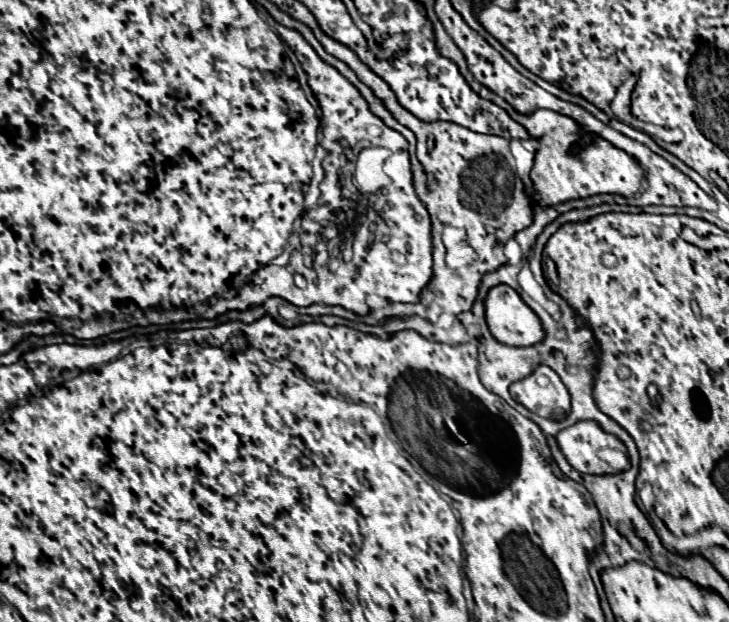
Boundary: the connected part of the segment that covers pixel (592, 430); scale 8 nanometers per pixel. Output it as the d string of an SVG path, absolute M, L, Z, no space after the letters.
M578 421L566 427L556 435L556 441L568 463L576 471L588 475L608 473L610 465L596 455L600 447L612 447L626 453L624 443L616 435L606 433L596 421Z

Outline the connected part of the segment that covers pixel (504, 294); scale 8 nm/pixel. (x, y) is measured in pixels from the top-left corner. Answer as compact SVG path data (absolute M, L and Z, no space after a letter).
M496 285L484 301L486 323L498 343L512 347L536 345L544 339L538 315L508 285Z

